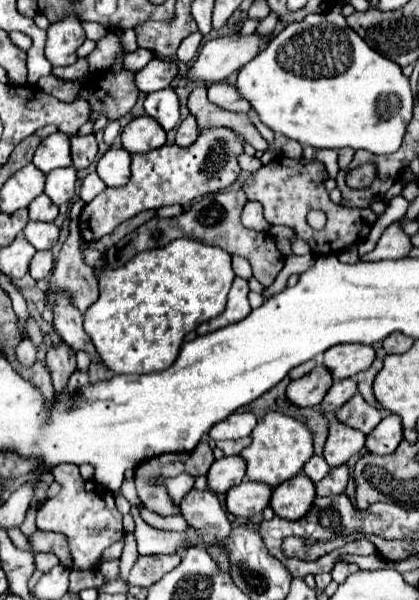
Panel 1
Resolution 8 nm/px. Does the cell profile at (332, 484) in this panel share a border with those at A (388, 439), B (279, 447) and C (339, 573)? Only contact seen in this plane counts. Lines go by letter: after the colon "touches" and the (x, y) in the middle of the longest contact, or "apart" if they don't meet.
A: apart
B: apart
C: apart

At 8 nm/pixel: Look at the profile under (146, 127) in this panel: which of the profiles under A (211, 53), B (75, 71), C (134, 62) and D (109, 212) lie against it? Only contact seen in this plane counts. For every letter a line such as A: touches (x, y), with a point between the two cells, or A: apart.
A: apart
B: apart
C: apart
D: touches (148, 150)

